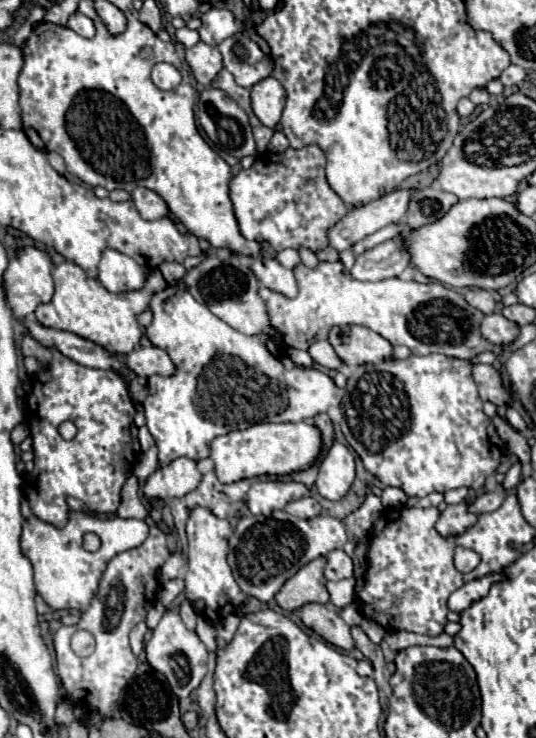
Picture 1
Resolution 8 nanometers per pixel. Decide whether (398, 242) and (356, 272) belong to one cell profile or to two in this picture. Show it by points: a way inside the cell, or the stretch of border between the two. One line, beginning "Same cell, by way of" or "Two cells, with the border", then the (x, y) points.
Same cell, by way of (397, 252), (375, 271)

